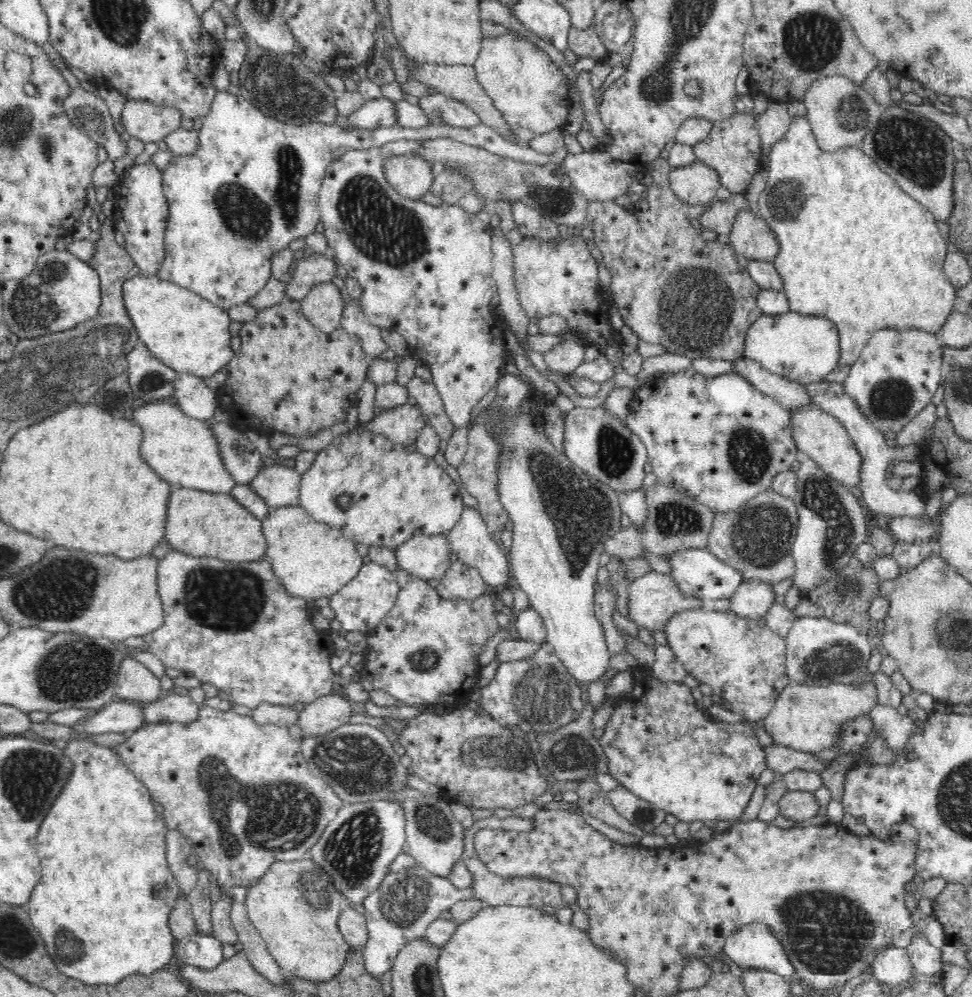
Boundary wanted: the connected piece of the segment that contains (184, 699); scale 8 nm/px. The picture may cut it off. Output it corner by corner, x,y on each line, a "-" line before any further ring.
164,693
154,702
141,705
146,723
160,722
192,722
199,713
199,706
188,695
178,693

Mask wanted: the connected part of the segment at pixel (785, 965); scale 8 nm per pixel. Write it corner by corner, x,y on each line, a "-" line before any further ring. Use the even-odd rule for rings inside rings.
750,923
725,939
722,956
734,961
741,970
762,969
787,979
795,978
794,967
783,952
783,945
771,935
770,927

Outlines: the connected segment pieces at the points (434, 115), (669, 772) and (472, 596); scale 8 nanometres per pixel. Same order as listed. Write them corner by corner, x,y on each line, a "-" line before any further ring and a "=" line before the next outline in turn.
433,91
430,96
422,96
418,104
431,124
457,128
473,128
481,124
475,110
437,91
=
634,668
634,676
640,676
636,690
626,696
624,704
618,704
614,716
606,724
604,736
598,739
608,757
608,774
638,798
675,816
682,823
727,822
742,817
760,774
766,770
764,747
758,741
754,725
747,721
710,722
702,714
704,709
692,697
690,687
684,686
683,682
661,681
654,674
646,678
638,668
=
460,560
451,563
444,576
433,584
437,594
444,600
460,598
472,601
482,596
486,590
486,583
478,569

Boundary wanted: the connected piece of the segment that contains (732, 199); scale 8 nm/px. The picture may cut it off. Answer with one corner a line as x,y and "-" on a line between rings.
744,192
730,193
726,200
714,200
711,207
699,216
698,220
705,229
714,230
720,234
730,234
735,216
742,210
749,209

